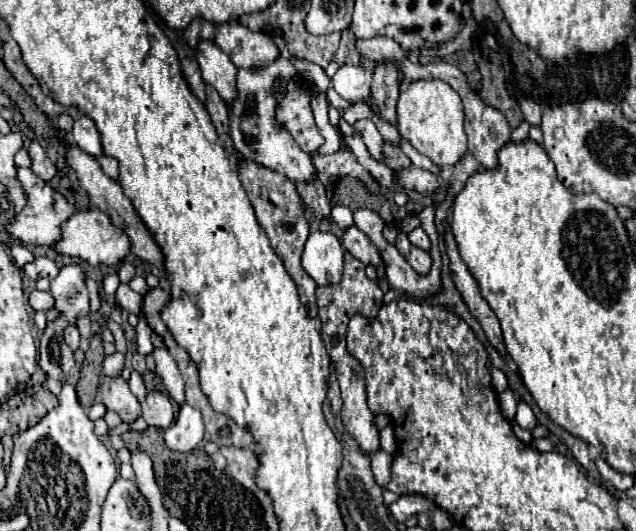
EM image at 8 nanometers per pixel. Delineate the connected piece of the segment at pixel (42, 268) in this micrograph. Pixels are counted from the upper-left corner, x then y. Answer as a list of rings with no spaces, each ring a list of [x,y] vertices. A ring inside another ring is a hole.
[[[36,256],[34,262],[26,264],[22,270],[32,280],[38,280],[38,278],[50,278],[52,280],[60,272],[58,266],[56,266],[56,262],[50,260],[50,258],[46,258],[46,256]]]

